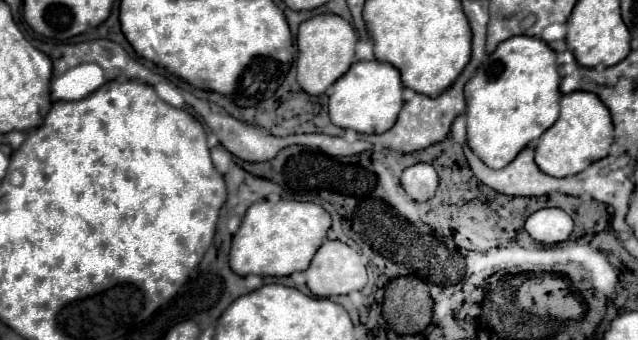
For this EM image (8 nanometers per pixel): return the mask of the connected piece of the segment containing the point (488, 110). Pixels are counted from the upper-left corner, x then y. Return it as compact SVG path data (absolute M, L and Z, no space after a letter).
M515 35L501 41L465 85L467 145L487 167L491 169L507 167L519 155L521 149L525 149L531 141L539 139L541 133L547 131L557 121L561 101L559 83L561 75L555 61L555 51L547 43L529 35Z

